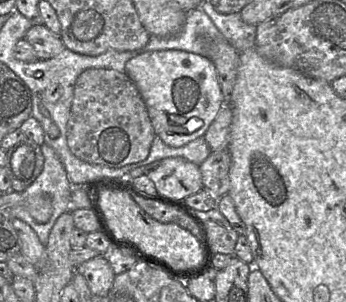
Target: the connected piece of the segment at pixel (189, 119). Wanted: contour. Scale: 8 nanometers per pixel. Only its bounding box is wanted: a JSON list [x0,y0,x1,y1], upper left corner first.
[125,50,224,147]

